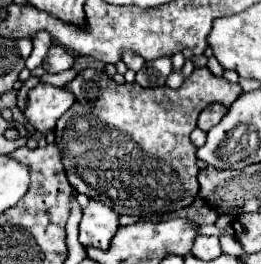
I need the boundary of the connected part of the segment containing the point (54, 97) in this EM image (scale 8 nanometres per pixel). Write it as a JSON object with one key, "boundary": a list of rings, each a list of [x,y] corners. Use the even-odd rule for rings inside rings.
{"boundary":[[[38,84],[28,92],[26,108],[22,114],[36,134],[46,134],[56,126],[56,120],[74,104],[74,96],[64,88],[56,88],[50,84]]]}

